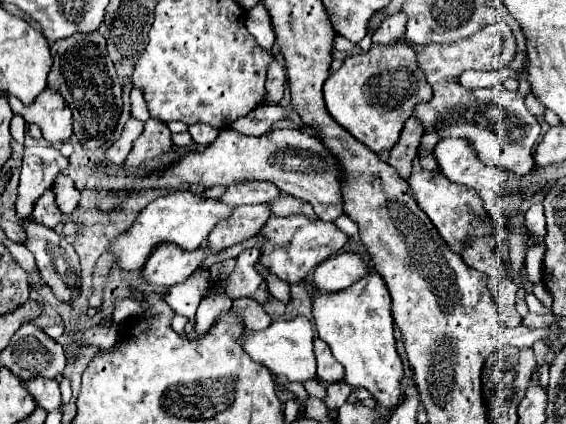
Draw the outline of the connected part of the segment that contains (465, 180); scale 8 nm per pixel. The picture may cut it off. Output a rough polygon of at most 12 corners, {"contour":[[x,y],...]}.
{"contour":[[443,139],[433,155],[457,185],[475,189],[495,224],[495,249],[509,259],[499,191],[507,173],[477,159],[465,139]]}

